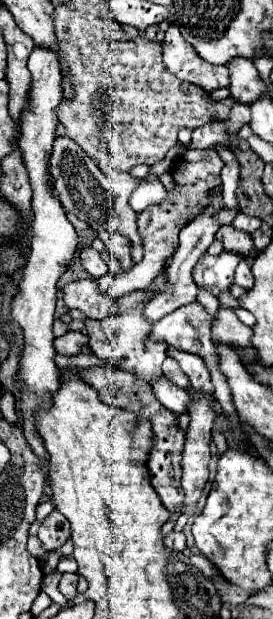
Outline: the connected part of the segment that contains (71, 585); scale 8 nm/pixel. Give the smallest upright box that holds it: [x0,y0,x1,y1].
[60,573,78,601]

